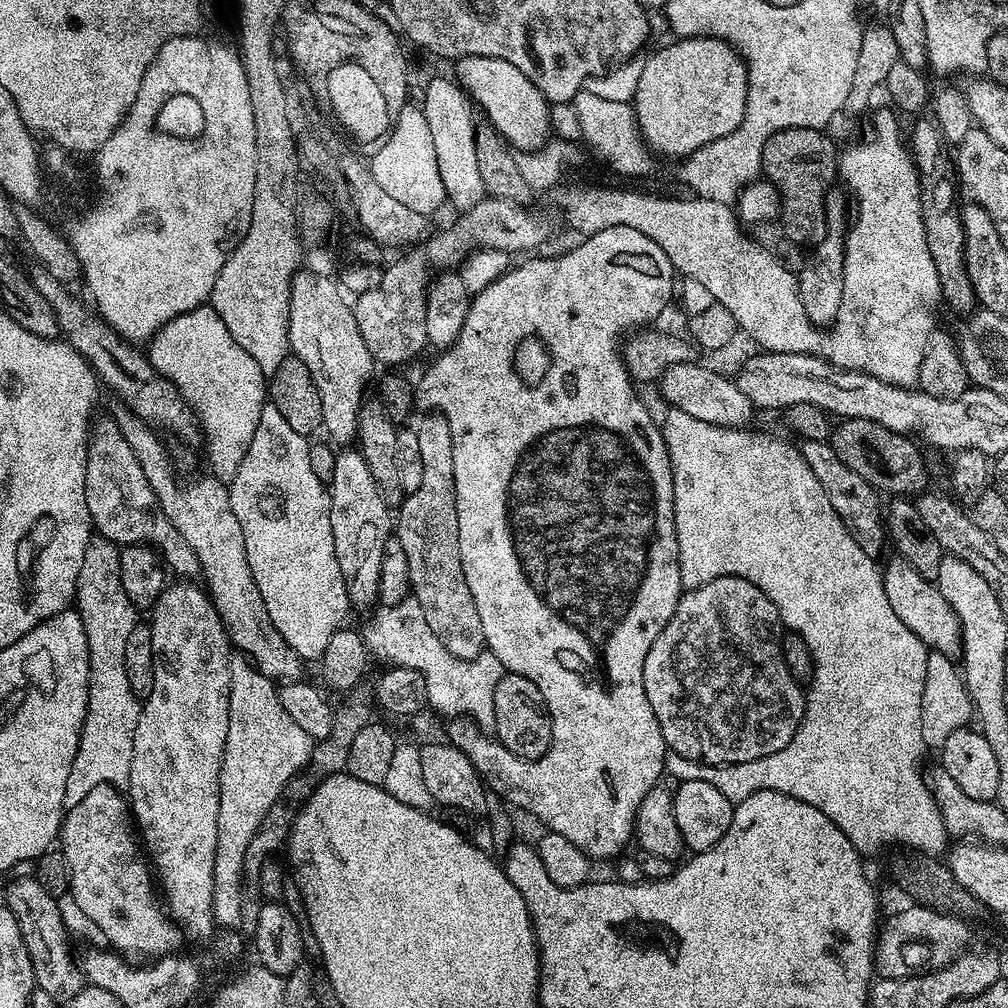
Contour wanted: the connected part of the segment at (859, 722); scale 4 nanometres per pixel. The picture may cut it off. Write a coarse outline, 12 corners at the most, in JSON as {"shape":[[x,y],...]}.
{"shape":[[669,411],[685,589],[810,646],[778,754],[667,772],[940,854],[930,649],[795,443]]}

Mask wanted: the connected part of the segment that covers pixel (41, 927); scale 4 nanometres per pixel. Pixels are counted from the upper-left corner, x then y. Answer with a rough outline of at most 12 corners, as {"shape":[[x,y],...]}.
{"shape":[[28,875],[6,906],[35,987],[58,1002],[86,987],[57,897]]}

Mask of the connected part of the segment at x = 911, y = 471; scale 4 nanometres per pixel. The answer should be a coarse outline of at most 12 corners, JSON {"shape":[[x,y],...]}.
{"shape":[[866,418],[841,419],[839,460],[881,493],[929,487],[921,445]]}

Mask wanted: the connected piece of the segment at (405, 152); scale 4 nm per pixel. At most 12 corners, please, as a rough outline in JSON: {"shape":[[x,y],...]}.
{"shape":[[423,107],[374,154],[378,186],[431,217],[445,207]]}

